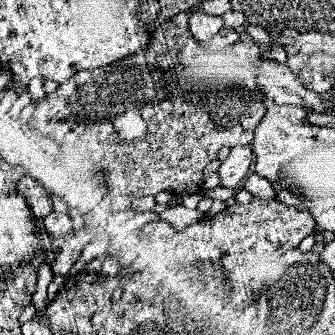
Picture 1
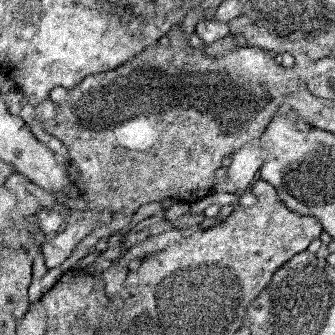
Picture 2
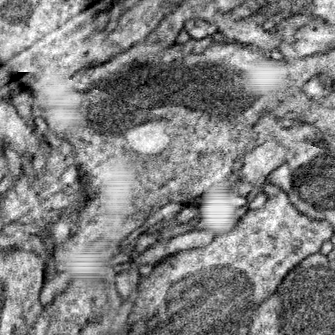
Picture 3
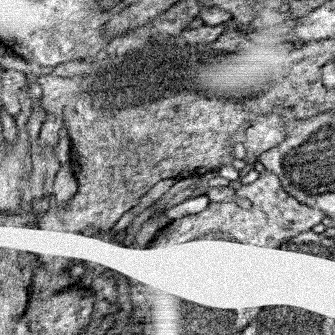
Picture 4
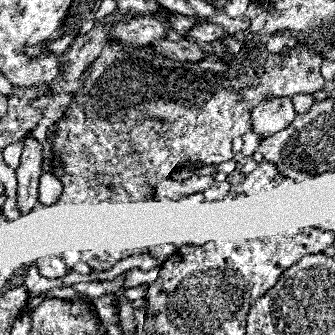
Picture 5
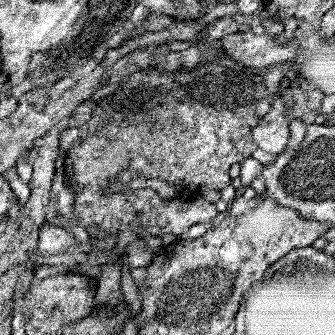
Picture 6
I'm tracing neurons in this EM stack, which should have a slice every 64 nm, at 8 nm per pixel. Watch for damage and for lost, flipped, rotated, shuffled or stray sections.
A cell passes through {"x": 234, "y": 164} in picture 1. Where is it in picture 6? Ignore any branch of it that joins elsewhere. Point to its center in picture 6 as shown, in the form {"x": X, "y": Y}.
{"x": 272, "y": 136}

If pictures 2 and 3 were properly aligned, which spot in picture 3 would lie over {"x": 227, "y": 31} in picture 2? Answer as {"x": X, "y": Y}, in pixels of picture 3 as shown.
{"x": 216, "y": 27}

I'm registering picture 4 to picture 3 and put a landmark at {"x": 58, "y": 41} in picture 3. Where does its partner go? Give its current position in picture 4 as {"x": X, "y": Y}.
{"x": 74, "y": 17}

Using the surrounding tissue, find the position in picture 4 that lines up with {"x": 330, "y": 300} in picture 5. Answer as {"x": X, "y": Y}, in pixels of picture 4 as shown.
{"x": 313, "y": 324}

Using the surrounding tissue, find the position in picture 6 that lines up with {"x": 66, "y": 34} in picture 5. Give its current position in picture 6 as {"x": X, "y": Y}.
{"x": 81, "y": 48}

